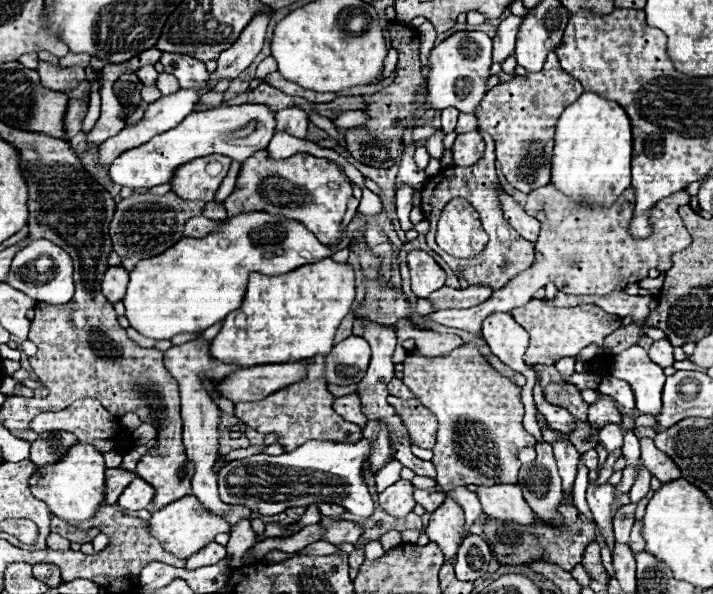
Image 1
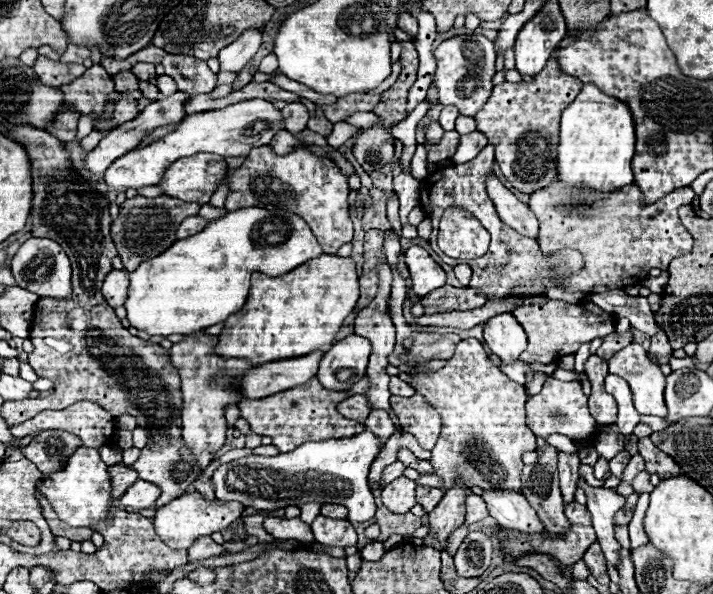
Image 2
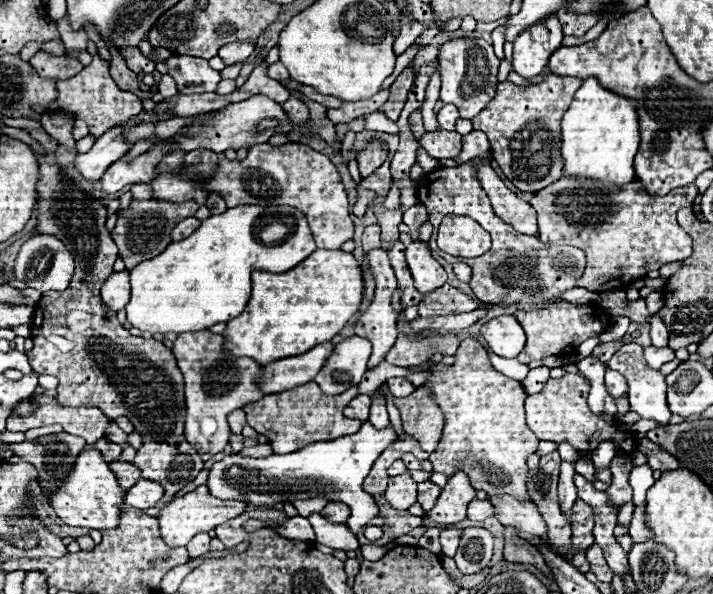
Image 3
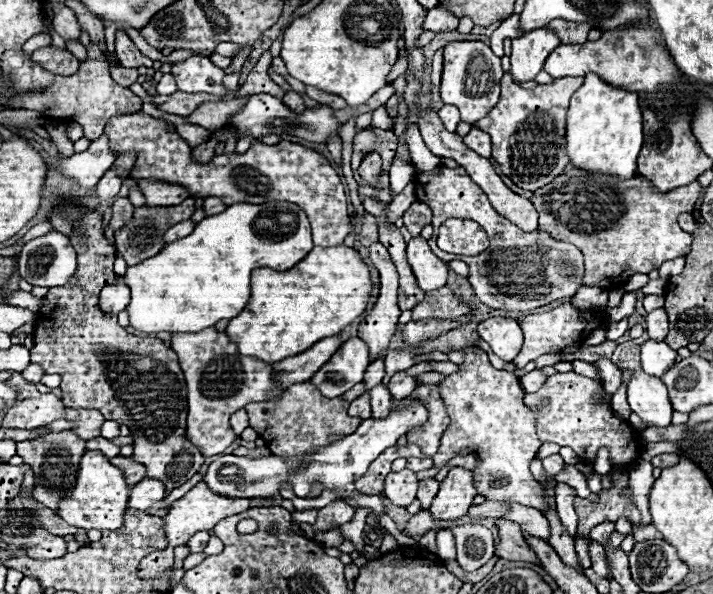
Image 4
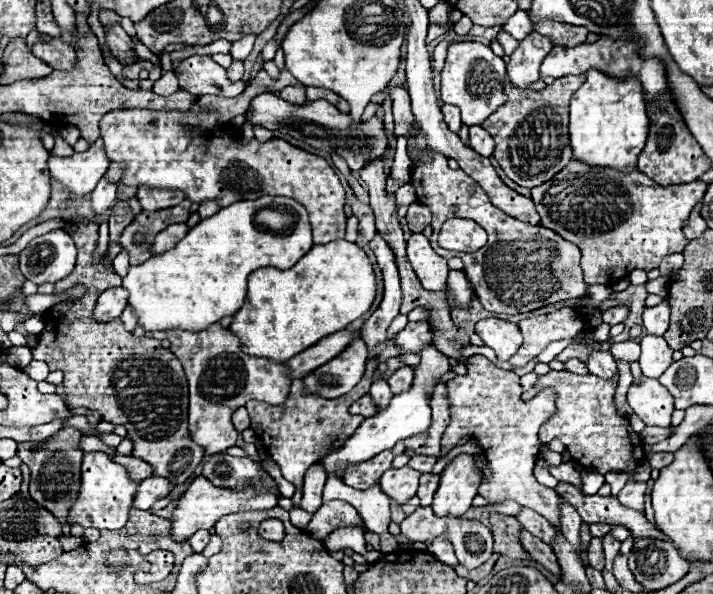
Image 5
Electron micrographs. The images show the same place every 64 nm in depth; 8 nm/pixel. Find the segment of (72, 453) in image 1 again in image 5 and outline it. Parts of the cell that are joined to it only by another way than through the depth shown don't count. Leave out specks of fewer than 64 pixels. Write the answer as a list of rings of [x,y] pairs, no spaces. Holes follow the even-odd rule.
[[[90,452],[84,454],[82,460],[82,488],[80,496],[68,512],[70,524],[82,524],[84,528],[98,528],[98,530],[120,530],[128,522],[132,502],[136,496],[138,482],[130,478],[124,466],[110,460],[104,452]]]

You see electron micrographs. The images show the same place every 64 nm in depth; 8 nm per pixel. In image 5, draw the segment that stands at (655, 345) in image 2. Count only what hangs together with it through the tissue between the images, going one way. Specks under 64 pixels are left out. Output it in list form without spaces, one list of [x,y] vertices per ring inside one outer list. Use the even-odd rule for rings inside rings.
[[[664,298],[658,306],[644,310],[644,328],[650,334],[662,336],[668,330],[668,318],[670,318],[670,302]]]

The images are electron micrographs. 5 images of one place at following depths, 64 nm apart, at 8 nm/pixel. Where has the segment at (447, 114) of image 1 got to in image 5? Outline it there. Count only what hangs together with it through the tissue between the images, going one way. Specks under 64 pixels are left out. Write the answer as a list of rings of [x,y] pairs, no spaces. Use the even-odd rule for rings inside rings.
[[[444,104],[442,106],[442,114],[444,114],[444,122],[448,124],[448,128],[452,132],[458,132],[462,128],[462,122],[460,122],[460,110],[456,106],[448,106]]]

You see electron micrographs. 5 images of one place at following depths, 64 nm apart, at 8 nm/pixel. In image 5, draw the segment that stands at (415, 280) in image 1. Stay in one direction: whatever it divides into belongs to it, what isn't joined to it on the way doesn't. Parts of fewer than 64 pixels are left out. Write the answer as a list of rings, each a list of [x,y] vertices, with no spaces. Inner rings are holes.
[[[412,234],[408,240],[408,260],[418,276],[418,280],[422,282],[422,286],[430,292],[438,292],[444,290],[446,286],[446,278],[448,278],[448,264],[446,258],[438,256],[432,246],[430,240],[424,234]]]

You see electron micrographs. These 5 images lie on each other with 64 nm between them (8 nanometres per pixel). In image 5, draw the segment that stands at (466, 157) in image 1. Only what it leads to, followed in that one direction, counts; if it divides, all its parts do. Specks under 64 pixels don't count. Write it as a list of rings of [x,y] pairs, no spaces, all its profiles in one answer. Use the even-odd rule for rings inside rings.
[[[470,126],[470,144],[482,156],[492,156],[494,140],[482,126]]]

